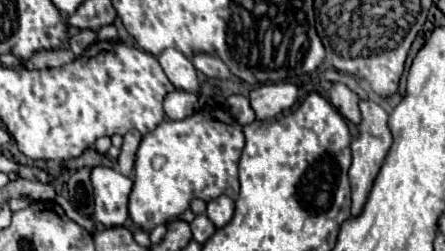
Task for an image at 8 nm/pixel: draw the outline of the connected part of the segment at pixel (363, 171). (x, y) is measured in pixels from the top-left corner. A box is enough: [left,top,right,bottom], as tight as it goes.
[349,101,393,217]

